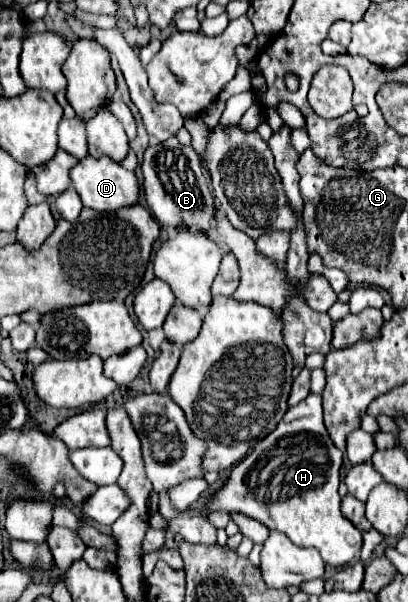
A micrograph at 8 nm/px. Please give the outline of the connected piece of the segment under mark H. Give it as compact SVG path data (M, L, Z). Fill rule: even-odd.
M303 368L293 382L291 408L281 424L241 464L233 466L229 480L211 496L207 510L225 510L255 518L269 530L285 534L297 546L317 548L325 564L345 566L359 556L363 540L361 532L339 510L341 496L337 488L343 452L329 440L323 424L321 396L309 394L309 382L311 372Z

